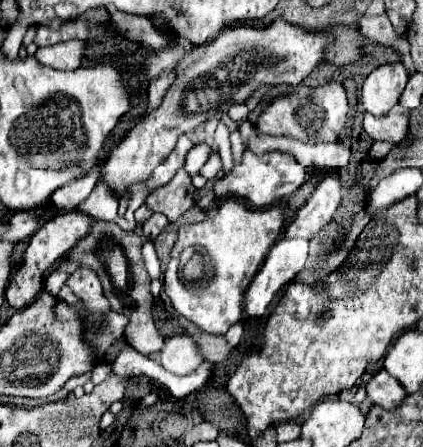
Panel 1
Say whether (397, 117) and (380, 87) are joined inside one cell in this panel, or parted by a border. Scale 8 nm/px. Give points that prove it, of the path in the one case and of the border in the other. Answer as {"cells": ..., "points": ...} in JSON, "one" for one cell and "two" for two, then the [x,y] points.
{"cells":"two","points":[[363,113],[370,113],[375,117],[384,117],[395,105],[399,104]]}

